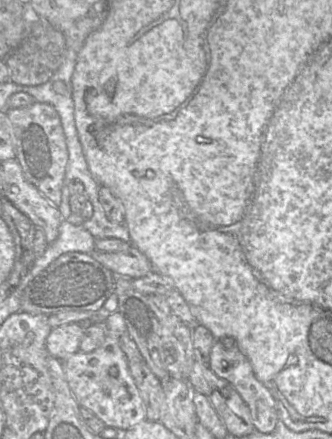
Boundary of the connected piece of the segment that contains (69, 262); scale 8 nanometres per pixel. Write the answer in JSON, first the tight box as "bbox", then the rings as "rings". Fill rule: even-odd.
{"bbox":[19,252,116,315],"rings":[[[68,252],[59,256],[19,295],[21,312],[51,315],[67,311],[98,311],[115,291],[116,275],[91,254]]]}

